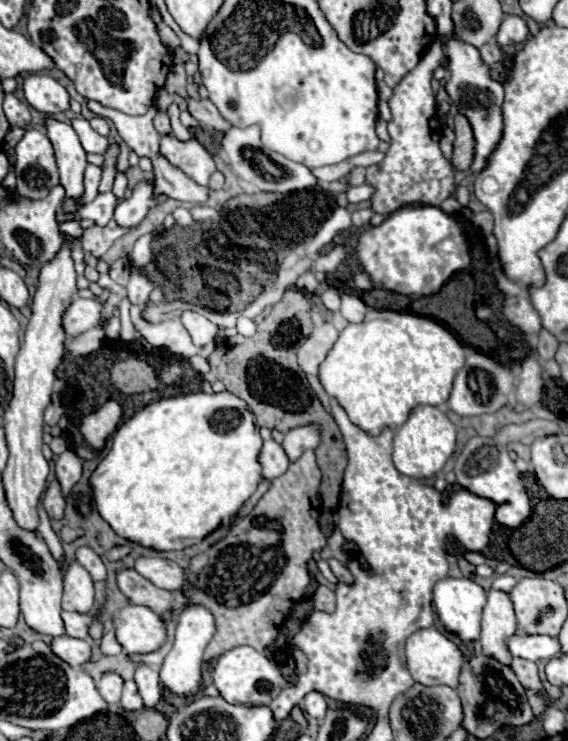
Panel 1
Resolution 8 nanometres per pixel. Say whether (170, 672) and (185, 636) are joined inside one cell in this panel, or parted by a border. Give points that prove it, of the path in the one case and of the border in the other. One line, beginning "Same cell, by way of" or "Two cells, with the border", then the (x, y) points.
Same cell, by way of (184, 657)

